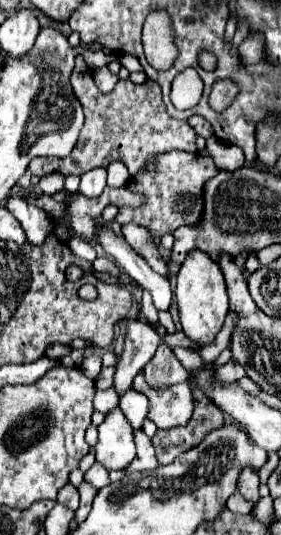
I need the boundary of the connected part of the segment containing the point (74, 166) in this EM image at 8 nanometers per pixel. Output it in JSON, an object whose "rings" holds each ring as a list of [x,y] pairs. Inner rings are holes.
{"rings":[[[78,56],[70,82],[86,116],[78,144],[68,158],[32,158],[32,162],[28,164],[28,170],[32,174],[84,174],[96,166],[108,166],[112,160],[122,160],[128,166],[130,178],[136,178],[140,170],[146,170],[146,166],[164,152],[196,152],[194,128],[190,128],[188,122],[180,122],[168,116],[166,106],[162,102],[162,90],[155,81],[132,84],[130,80],[120,80],[112,92],[104,94],[96,88],[92,80],[92,70],[84,64],[82,56]]]}

